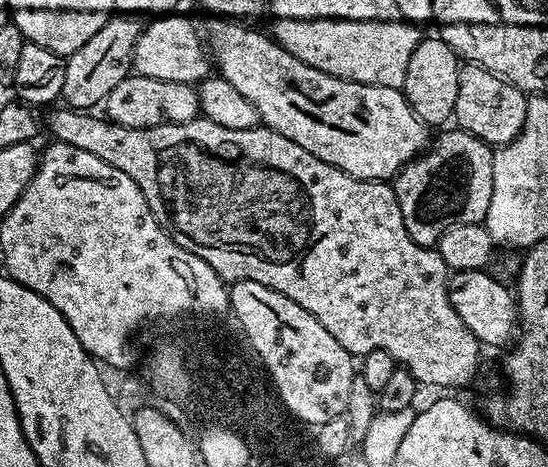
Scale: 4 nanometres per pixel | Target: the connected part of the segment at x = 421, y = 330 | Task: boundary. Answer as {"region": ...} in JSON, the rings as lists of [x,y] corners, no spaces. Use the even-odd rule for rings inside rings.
{"region":[[[70,107],[63,109],[52,108],[51,114],[47,117],[47,129],[52,133],[55,141],[65,143],[69,147],[78,147],[80,151],[89,151],[89,155],[97,155],[97,159],[102,159],[104,163],[109,163],[109,167],[117,167],[117,171],[125,171],[133,183],[145,195],[145,199],[151,208],[151,214],[157,218],[160,225],[166,229],[169,236],[176,241],[185,251],[205,259],[213,271],[224,283],[234,283],[236,281],[252,281],[261,283],[305,307],[345,351],[352,355],[362,355],[369,351],[385,351],[393,358],[396,366],[402,367],[413,375],[413,379],[420,385],[436,385],[439,391],[455,391],[462,385],[471,385],[475,381],[475,376],[479,373],[479,364],[483,361],[484,350],[479,341],[461,323],[461,315],[453,311],[453,303],[449,303],[449,291],[447,282],[449,280],[449,270],[446,263],[441,259],[438,248],[418,245],[409,239],[409,231],[405,231],[405,219],[401,215],[401,207],[397,203],[397,195],[394,188],[387,181],[366,181],[360,177],[349,175],[305,151],[305,147],[297,147],[285,135],[266,127],[257,129],[246,129],[245,131],[233,131],[229,127],[221,127],[217,123],[206,119],[196,119],[189,123],[173,123],[172,125],[162,125],[161,127],[149,127],[148,129],[130,129],[121,127],[117,123],[104,119],[102,116],[94,117],[96,114],[91,111],[80,111]]]}

